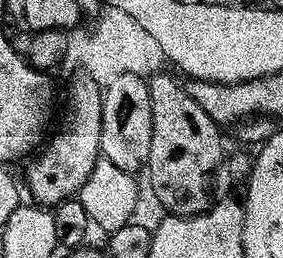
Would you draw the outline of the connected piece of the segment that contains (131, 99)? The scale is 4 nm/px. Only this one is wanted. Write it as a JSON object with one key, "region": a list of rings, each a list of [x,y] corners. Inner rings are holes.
{"region":[[[122,74],[108,82],[103,113],[101,152],[104,160],[123,171],[133,173],[144,166],[151,155],[153,137],[153,101],[150,82],[135,74]]]}

